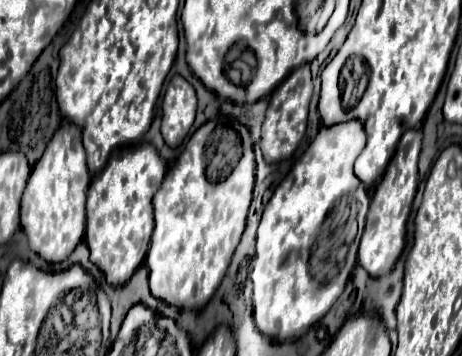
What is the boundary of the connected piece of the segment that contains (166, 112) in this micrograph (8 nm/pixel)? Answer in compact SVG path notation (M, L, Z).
M175 74L163 96L163 118L161 118L161 134L167 146L177 148L187 136L193 120L195 120L197 96L193 86L179 74Z

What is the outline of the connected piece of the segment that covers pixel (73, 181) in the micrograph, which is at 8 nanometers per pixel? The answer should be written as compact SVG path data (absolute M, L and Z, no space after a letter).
M63 122L43 156L31 170L29 182L21 200L21 226L27 234L29 248L47 262L65 260L85 234L85 196L91 174L85 164L85 150L81 144L81 128Z

